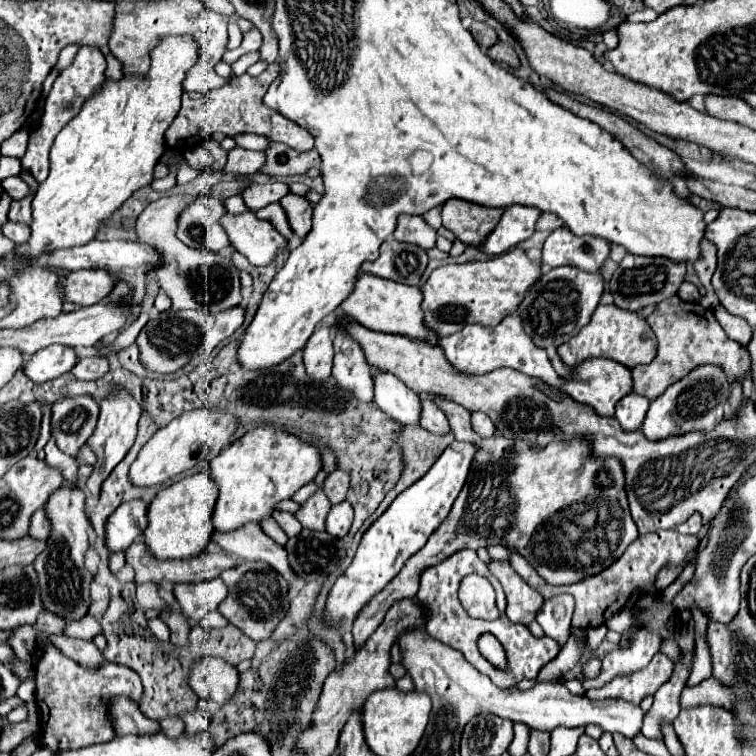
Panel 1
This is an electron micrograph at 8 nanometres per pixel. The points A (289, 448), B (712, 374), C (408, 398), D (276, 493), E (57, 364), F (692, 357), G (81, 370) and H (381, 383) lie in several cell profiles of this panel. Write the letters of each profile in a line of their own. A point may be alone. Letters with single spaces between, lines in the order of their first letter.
A D
B
C H
E
F
G

